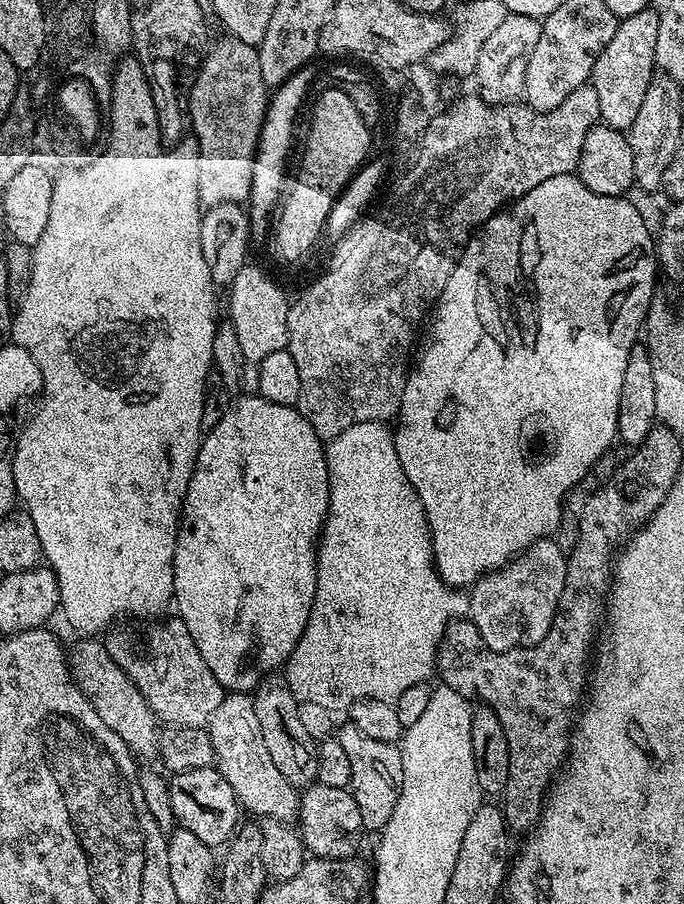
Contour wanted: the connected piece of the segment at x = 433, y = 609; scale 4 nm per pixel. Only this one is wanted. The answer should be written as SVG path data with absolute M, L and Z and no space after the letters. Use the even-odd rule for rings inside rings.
M358 422L342 430L342 434L338 434L326 444L328 515L324 517L324 527L320 529L320 539L316 545L314 602L310 618L306 622L306 630L282 669L284 681L288 683L288 688L299 703L318 703L331 710L347 710L355 700L396 701L399 696L406 694L406 690L410 690L410 686L418 686L433 679L436 651L440 648L440 640L444 637L445 630L453 620L461 619L468 611L468 596L463 591L449 588L436 572L436 564L432 560L432 535L428 529L428 519L414 486L408 484L406 474L402 470L402 462L398 462L396 438L393 429L388 427L384 422Z

